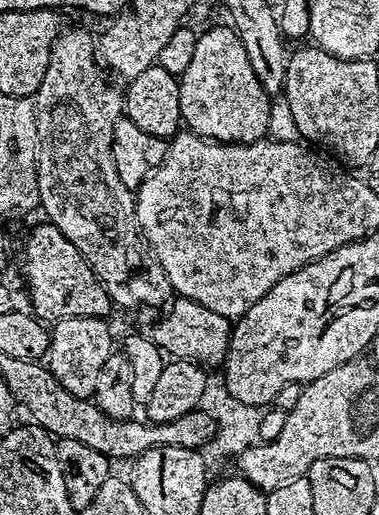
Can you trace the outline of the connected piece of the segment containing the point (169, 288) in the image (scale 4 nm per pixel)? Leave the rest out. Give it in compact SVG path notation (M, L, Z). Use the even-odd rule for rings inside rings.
M74 27L63 30L52 45L50 60L44 77L38 81L38 93L33 96L38 134L38 202L45 218L88 261L96 277L110 295L115 308L134 311L137 307L162 307L175 298L174 286L164 273L164 265L154 256L154 250L142 236L138 220L138 204L135 192L120 181L116 173L116 161L112 161L112 129L124 115L124 95L110 84L111 76L100 62L100 51L96 39L86 31Z

